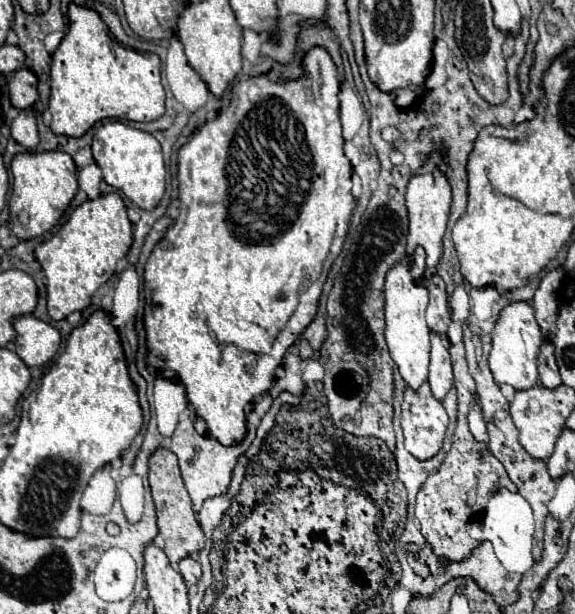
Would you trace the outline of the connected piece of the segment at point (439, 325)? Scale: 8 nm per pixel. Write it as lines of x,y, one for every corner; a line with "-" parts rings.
433,275
433,281
427,285
429,289
429,305
427,305
427,327
441,335
443,341
447,341
447,329
449,329
449,307
447,307
447,291
445,283
439,275

